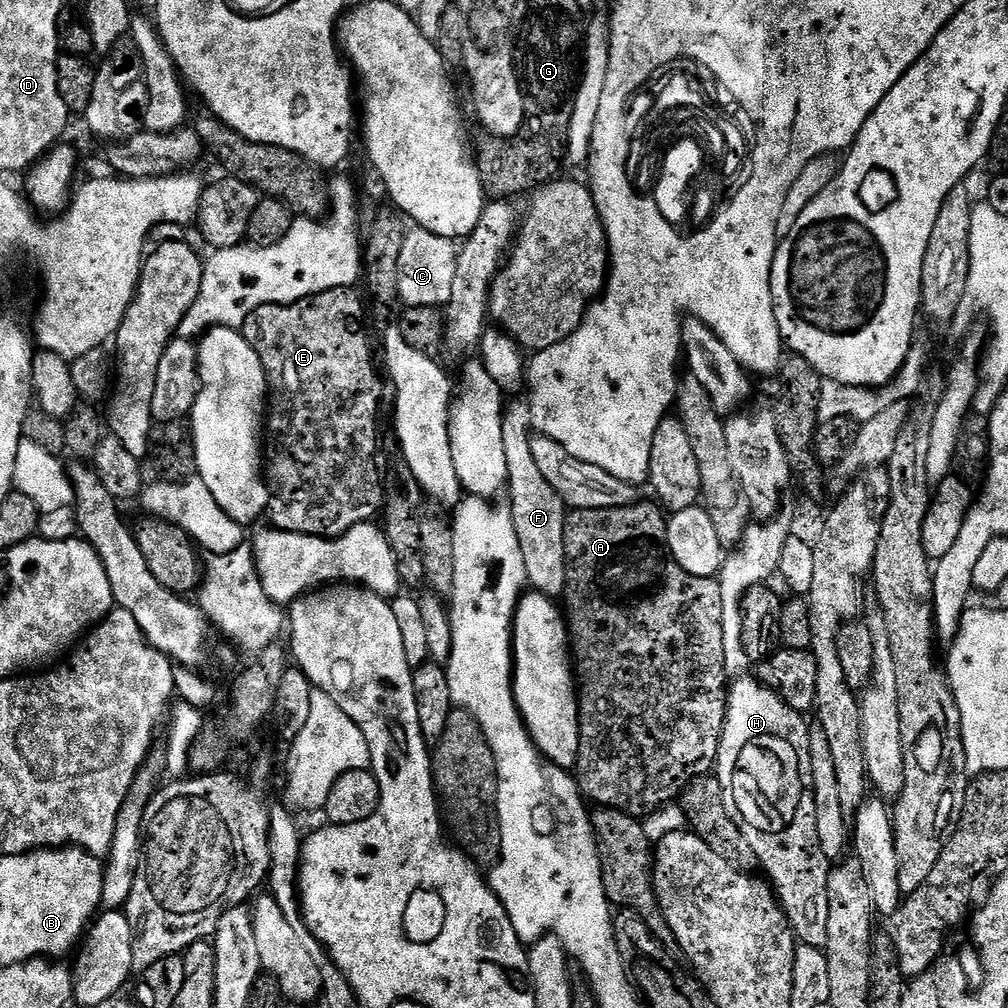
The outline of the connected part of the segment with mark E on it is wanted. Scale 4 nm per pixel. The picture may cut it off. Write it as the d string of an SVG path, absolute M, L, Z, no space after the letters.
M355 287L335 288L302 298L293 304L263 304L246 318L243 334L246 342L258 354L268 378L266 397L266 483L268 486L268 507L266 516L271 527L279 532L297 532L307 536L341 536L354 526L369 523L372 515L382 508L382 472L372 463L376 460L376 411L381 411L380 387L376 380L376 364L372 361L372 348L368 345L368 336L364 333L364 300L356 293Z

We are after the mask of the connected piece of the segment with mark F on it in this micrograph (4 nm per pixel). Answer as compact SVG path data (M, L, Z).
M520 398L504 409L502 418L502 446L506 449L508 482L507 507L512 513L514 534L518 534L518 546L522 550L522 562L526 566L527 583L543 596L563 597L566 586L566 550L564 549L564 522L566 505L554 486L546 482L532 450L534 429L527 399Z

